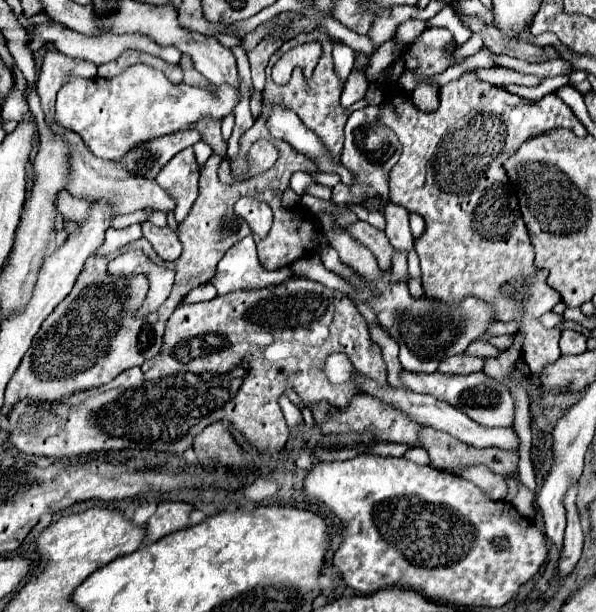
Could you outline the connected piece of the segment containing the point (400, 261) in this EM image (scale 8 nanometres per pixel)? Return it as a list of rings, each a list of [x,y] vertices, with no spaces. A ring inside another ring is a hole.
[[[395,252],[391,284],[399,284],[399,282],[407,282],[407,280],[409,280],[409,272],[407,272],[407,254]]]

